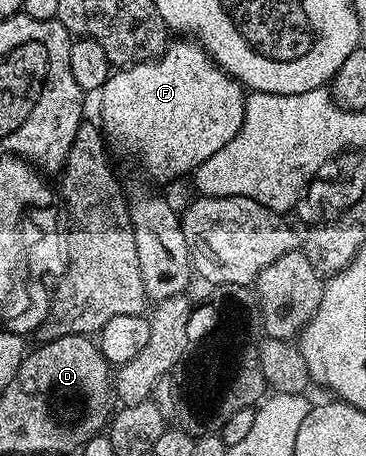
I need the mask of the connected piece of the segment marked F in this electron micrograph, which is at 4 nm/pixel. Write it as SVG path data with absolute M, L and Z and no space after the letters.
M178 38L178 41L167 43L162 55L157 56L155 60L145 60L142 64L132 64L128 68L118 68L111 71L108 82L104 82L100 99L102 99L102 120L100 119L100 127L107 141L114 142L119 140L128 151L134 156L142 159L144 167L150 171L150 176L154 180L174 180L177 176L189 177L195 168L201 166L204 162L208 162L208 158L212 158L212 154L216 154L216 150L221 150L223 146L228 146L228 142L232 142L232 138L236 138L236 134L240 130L240 126L244 122L244 110L246 109L247 93L237 80L231 78L208 53L206 53L202 45L190 38Z

